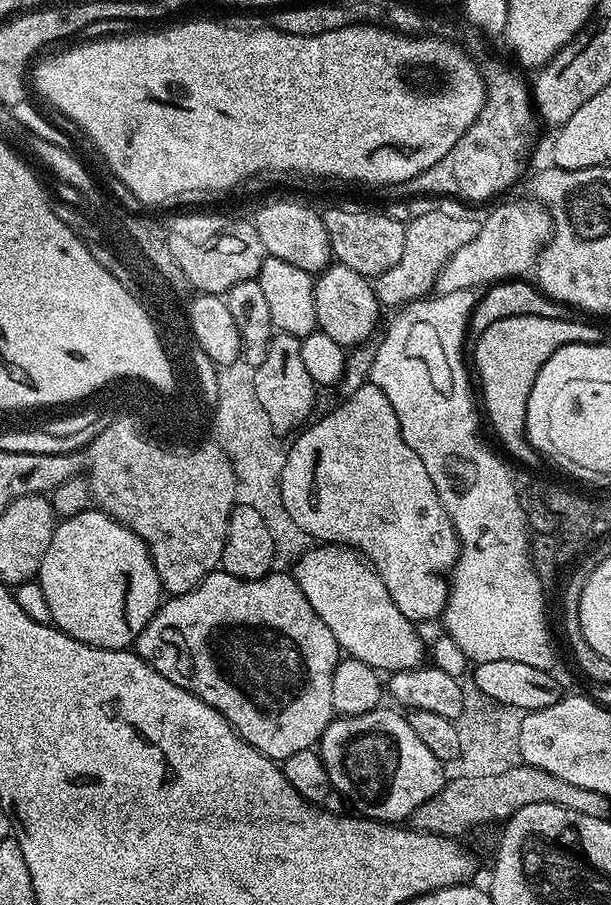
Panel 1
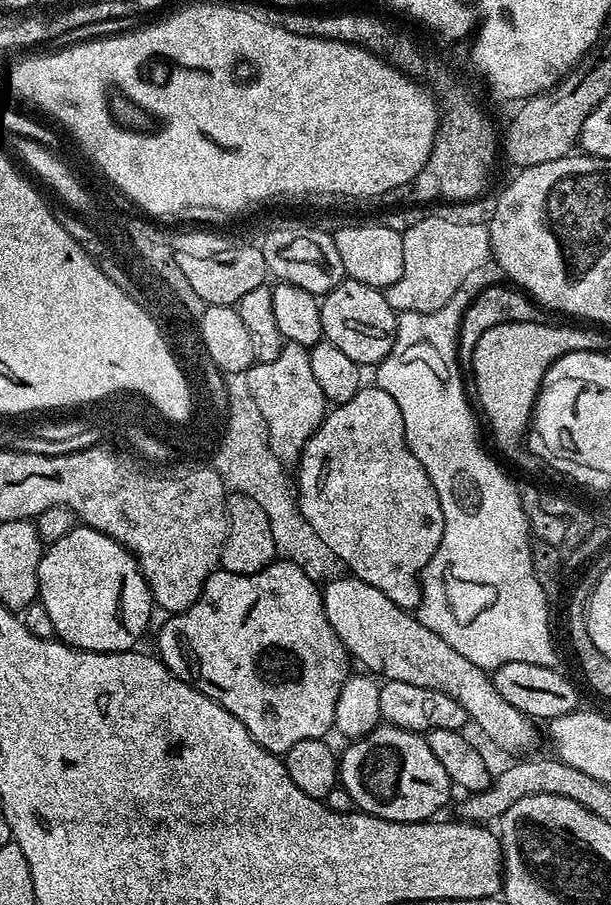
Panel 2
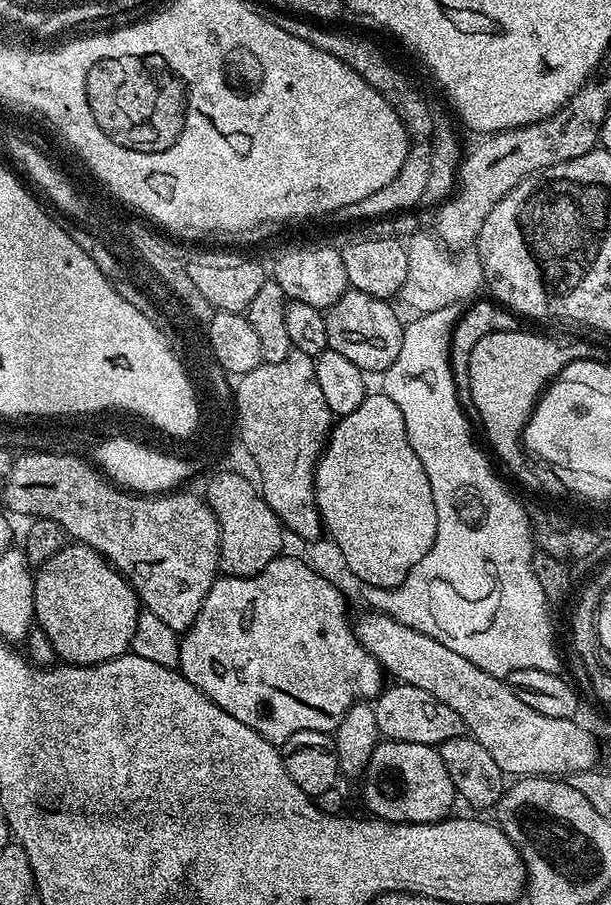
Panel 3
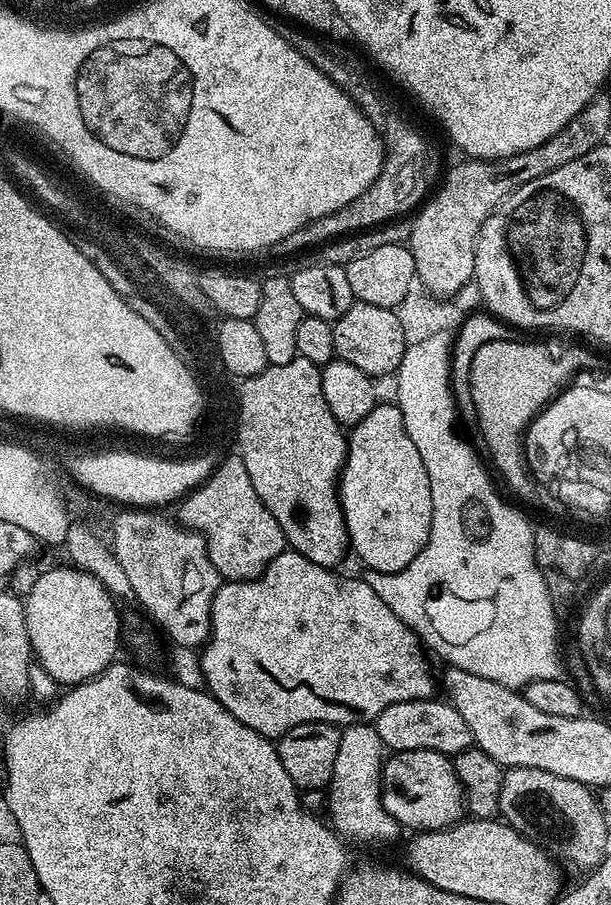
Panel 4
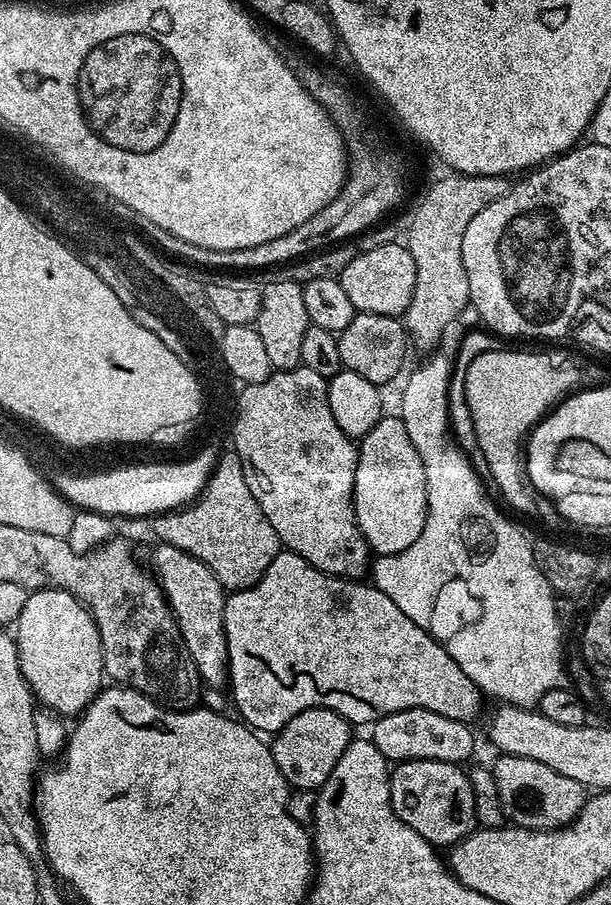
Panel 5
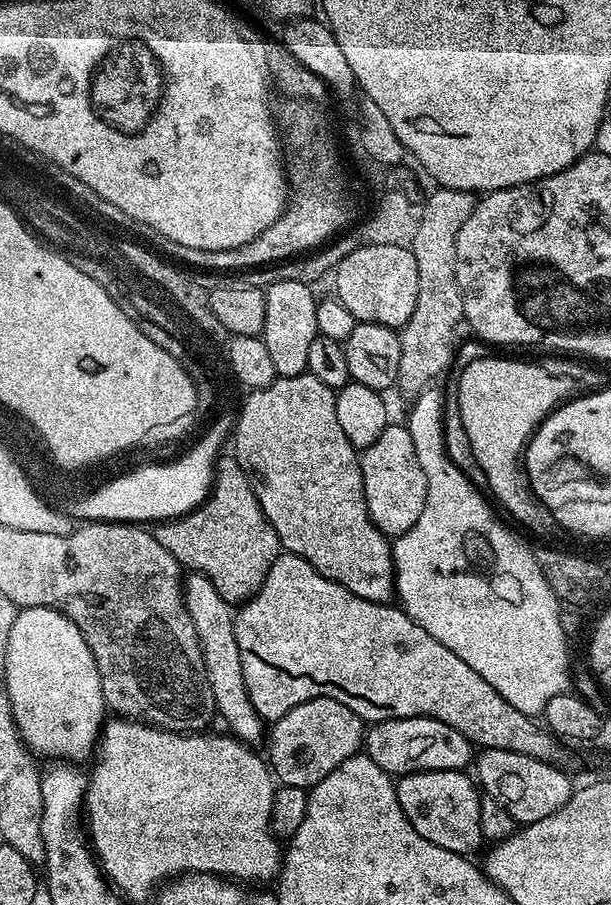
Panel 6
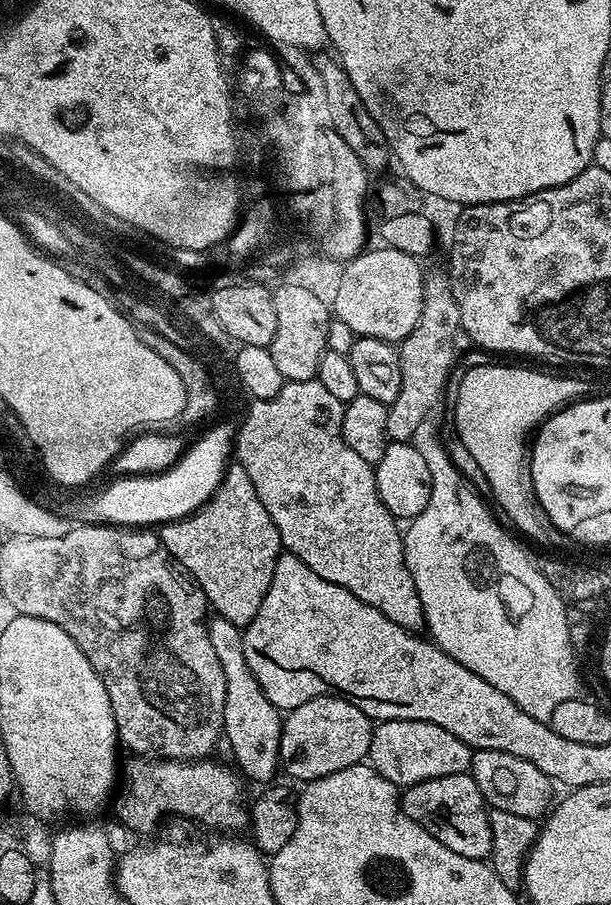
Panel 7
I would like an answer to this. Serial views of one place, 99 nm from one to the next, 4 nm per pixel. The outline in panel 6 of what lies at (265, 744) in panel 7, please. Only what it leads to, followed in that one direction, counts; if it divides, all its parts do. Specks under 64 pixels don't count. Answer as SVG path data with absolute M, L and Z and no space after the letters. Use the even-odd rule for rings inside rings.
M202 572L185 575L182 580L184 589L184 605L194 622L194 630L198 630L198 642L202 646L202 658L206 666L206 678L210 682L210 690L214 690L214 702L219 719L229 733L237 740L252 746L260 735L266 732L265 721L254 710L254 702L250 702L250 694L246 694L246 682L242 678L242 658L238 658L238 638L234 634L233 605L228 604L214 590L214 582L206 578Z

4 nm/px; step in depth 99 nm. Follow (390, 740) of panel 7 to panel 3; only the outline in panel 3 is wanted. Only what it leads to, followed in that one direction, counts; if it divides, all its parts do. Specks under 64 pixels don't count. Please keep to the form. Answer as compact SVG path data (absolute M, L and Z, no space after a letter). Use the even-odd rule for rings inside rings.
M396 682L393 685L393 688L385 687L374 700L378 730L383 739L439 746L446 742L446 738L465 735L466 729L462 718L458 718L458 714L454 714L450 706L438 702L434 694L426 694L426 690L418 690L418 686L409 684Z

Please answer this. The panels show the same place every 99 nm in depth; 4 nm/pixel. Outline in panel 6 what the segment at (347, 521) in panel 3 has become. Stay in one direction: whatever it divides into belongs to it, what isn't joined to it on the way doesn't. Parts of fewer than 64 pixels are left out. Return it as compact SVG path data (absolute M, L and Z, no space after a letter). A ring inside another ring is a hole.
M390 422L386 430L378 434L378 439L363 449L359 462L370 518L389 538L406 534L406 530L418 522L422 506L426 506L426 474L422 474L422 462L418 462L418 454L414 454L408 427Z

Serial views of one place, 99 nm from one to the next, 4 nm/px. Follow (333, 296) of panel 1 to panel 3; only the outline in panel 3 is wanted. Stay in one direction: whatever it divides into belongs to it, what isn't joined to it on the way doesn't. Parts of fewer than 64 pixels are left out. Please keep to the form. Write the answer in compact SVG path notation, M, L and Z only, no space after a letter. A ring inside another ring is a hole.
M349 287L324 312L328 347L350 358L350 362L354 362L354 366L358 366L365 374L383 374L394 362L394 358L398 358L404 337L405 325L400 324L400 316L392 306L389 301L379 300L370 294L362 294L362 290Z

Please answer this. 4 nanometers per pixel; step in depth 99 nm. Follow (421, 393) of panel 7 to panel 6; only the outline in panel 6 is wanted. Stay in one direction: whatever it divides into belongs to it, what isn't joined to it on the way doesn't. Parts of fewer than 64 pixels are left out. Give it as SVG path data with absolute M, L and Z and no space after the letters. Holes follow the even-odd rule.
M437 187L435 191L423 201L419 209L420 221L410 241L414 262L418 262L418 302L414 302L414 314L410 314L398 332L402 359L398 362L396 382L399 391L404 391L408 398L419 396L451 369L458 347L456 331L460 324L462 328L464 320L464 291L456 273L456 247L458 230L462 230L466 218L470 218L478 196L453 188Z

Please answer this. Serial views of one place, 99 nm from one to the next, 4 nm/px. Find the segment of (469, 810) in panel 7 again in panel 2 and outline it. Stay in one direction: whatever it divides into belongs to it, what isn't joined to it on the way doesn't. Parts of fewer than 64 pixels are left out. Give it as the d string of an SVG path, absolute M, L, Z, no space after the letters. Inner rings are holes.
M381 723L370 734L351 741L349 748L338 756L338 784L350 794L353 805L359 811L368 812L383 820L393 820L403 824L418 824L433 819L436 812L454 793L452 779L446 774L442 762L434 758L427 739L419 732L395 728L393 724Z

